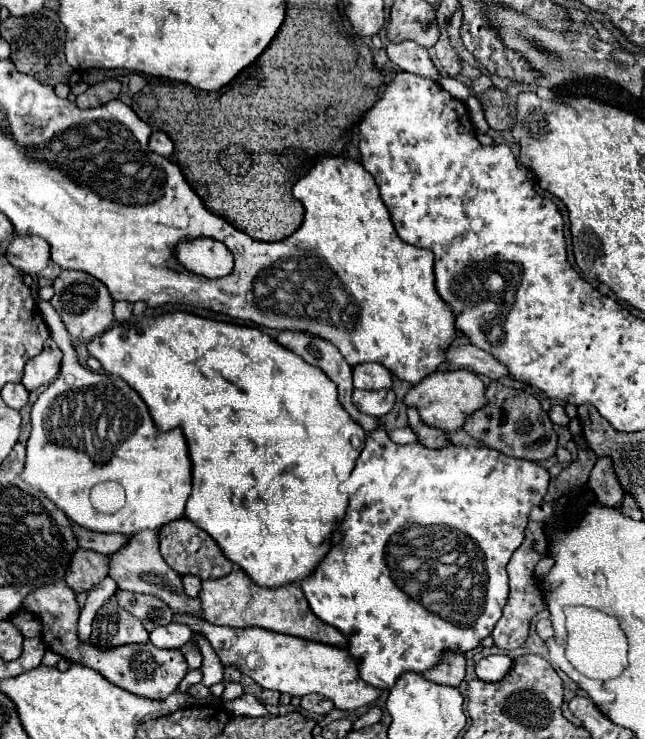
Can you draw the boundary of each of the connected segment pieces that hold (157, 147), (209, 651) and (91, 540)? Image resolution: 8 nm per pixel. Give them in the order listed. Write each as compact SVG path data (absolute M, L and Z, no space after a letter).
M153 130L151 138L149 138L149 150L155 152L155 154L171 158L171 154L173 154L173 142L171 142L171 138L165 132Z
M199 634L194 635L194 640L197 643L199 650L203 656L203 686L211 686L217 682L223 682L223 664L219 660L219 656L215 654L215 650L211 648L209 641Z
M73 524L73 534L81 548L95 550L99 554L112 554L128 542L129 536L120 533L101 534Z

